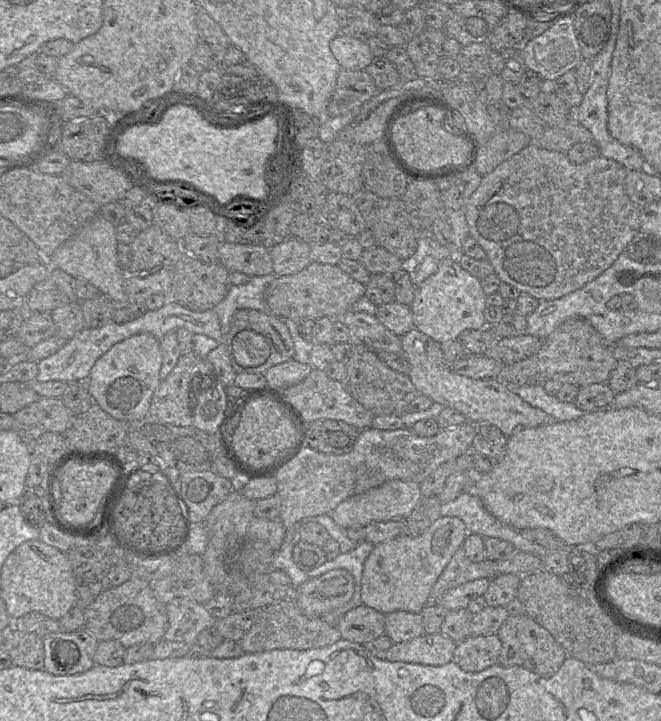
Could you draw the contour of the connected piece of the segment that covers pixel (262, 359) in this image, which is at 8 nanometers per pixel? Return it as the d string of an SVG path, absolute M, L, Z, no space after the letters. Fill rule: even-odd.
M251 308L237 309L232 316L228 332L223 336L223 341L218 341L218 342L225 344L228 352L228 357L230 359L230 363L236 373L264 373L270 367L285 362L287 360L290 360L294 357L294 344L289 329L287 327L287 323L283 319L271 314L267 310L257 310Z

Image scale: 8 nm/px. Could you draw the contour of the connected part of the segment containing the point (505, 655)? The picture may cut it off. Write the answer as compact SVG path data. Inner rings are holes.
M528 615L508 616L497 632L502 642L498 664L502 666L522 666L542 678L550 678L568 657L565 650L548 630L536 623Z

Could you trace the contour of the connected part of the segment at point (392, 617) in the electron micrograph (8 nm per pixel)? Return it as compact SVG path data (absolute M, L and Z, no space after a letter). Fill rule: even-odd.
M395 611L385 615L385 635L393 643L408 641L425 634L419 613Z

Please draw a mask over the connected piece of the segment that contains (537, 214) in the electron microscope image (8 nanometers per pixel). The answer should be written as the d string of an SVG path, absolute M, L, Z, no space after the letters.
M531 142L521 151L499 164L492 172L482 176L479 187L464 205L469 234L484 249L487 259L494 267L494 273L502 282L515 287L521 293L533 296L539 301L561 298L582 288L608 269L640 231L641 208L631 201L624 188L627 172L628 170L620 163L600 155L587 162L576 164L569 160L566 153L548 150L542 148L537 142Z

